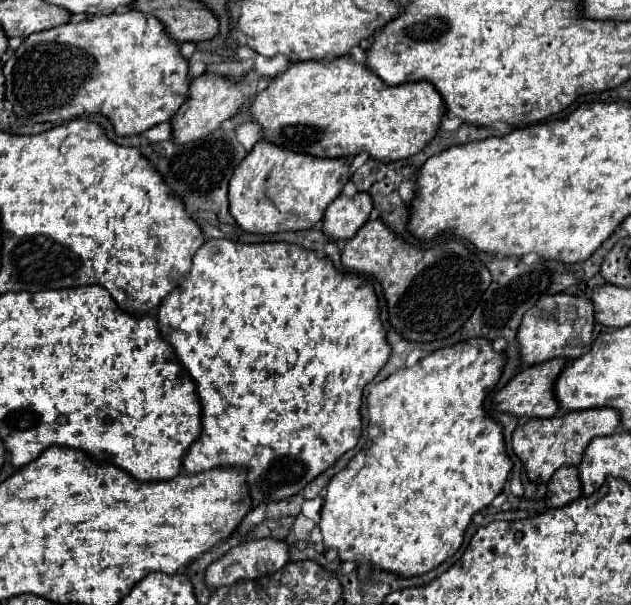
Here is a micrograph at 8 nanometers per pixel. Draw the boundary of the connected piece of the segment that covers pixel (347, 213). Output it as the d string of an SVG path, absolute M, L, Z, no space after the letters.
M357 191L353 197L339 195L325 211L323 217L323 231L333 241L347 241L351 239L359 227L369 219L373 209L373 201L369 193Z

